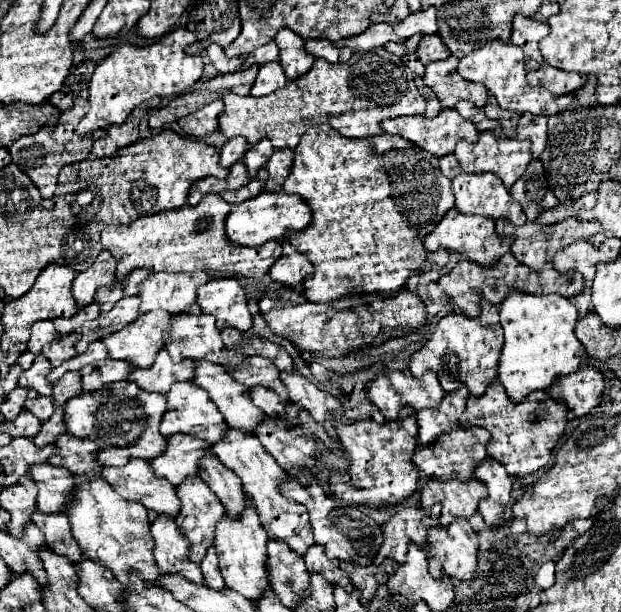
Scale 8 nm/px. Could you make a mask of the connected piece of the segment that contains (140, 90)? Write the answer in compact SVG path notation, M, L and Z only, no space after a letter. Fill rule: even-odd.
M175 28L167 34L167 42L155 42L151 46L125 44L115 48L107 58L103 58L89 82L89 112L79 122L79 134L87 134L97 128L107 128L111 124L123 124L129 112L143 100L153 96L177 96L187 92L203 74L201 56L185 54L185 46L193 44L197 36L187 28Z

